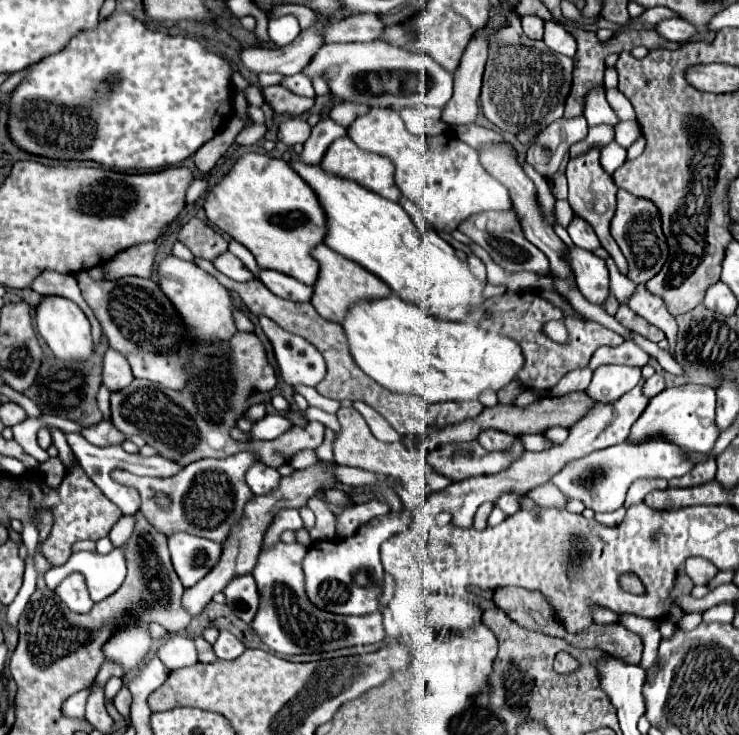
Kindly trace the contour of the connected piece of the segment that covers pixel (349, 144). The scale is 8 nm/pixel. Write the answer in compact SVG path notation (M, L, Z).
M348 135L336 139L328 147L320 167L324 171L328 171L330 175L336 175L336 177L342 177L342 179L350 179L350 181L354 181L354 183L378 193L384 199L390 199L390 201L398 201L400 199L400 189L394 183L394 167L392 167L392 163L386 157L382 157L382 155L362 151L360 147L356 147L356 143Z

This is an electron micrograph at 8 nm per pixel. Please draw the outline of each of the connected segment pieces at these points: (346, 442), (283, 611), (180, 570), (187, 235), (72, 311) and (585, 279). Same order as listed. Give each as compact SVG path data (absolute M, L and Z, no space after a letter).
M340 407L336 417L340 423L340 431L334 435L334 441L332 441L332 451L334 451L336 463L360 467L360 469L368 469L368 471L376 471L376 473L386 473L386 475L400 479L400 455L404 455L404 449L406 449L406 447L402 447L402 443L378 441L372 435L372 431L368 429L364 417L354 407Z
M276 543L272 551L260 553L258 565L252 571L260 593L260 609L252 621L252 629L256 631L256 635L280 655L320 653L382 641L384 625L380 613L348 617L328 613L312 605L302 581L302 559L306 553L308 547L304 547L302 543Z
M188 533L170 535L168 549L172 555L172 565L184 587L192 587L198 579L208 575L222 555L222 545Z
M192 217L178 233L178 239L190 247L194 257L204 257L214 261L224 251L228 251L228 241L202 219Z
M44 297L36 307L36 329L60 361L86 361L94 351L90 321L84 311L70 299Z
M570 247L568 261L572 261L572 269L580 293L590 303L604 305L606 299L610 297L610 277L608 277L606 261L578 247Z

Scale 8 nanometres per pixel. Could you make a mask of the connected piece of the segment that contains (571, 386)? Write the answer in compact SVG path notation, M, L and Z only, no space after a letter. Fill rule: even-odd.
M588 367L584 369L574 369L570 373L566 373L552 389L548 389L548 395L566 395L570 391L578 391L578 389L586 389L588 383L592 379L592 371Z

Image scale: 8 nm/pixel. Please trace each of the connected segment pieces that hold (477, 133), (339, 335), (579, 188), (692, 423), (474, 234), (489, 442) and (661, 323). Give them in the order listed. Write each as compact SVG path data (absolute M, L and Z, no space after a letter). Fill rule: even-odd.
M476 123L454 127L454 135L456 135L460 141L468 143L470 147L474 147L474 149L480 147L480 145L484 145L484 143L488 143L488 141L504 141L500 133L494 133L492 129L480 127L480 125L476 125Z
M216 273L214 277L228 291L236 291L240 295L240 299L244 301L244 305L254 315L266 315L266 317L270 317L282 329L286 329L286 331L290 331L294 335L304 337L306 341L310 341L322 353L322 357L326 359L326 365L328 365L328 373L326 373L324 381L316 387L320 395L324 395L328 399L336 399L336 401L350 399L350 401L364 401L364 403L368 403L380 415L384 415L390 421L390 425L402 437L420 437L424 433L424 429L428 429L428 425L432 425L428 403L424 399L420 399L418 395L392 395L390 391L384 391L384 387L380 387L374 379L370 379L368 375L364 375L364 371L360 371L360 367L356 367L356 363L354 363L354 359L350 355L348 339L346 339L346 333L344 333L342 325L322 319L310 303L294 303L294 301L288 301L288 299L276 297L258 279L248 281L248 283L236 283L236 281L228 279L226 275L220 275L220 273Z
M592 147L588 149L586 153L582 155L576 155L576 157L570 157L568 163L566 163L566 177L568 177L568 203L572 205L572 209L576 211L576 215L580 215L582 219L586 219L598 239L602 241L602 247L608 249L608 253L612 255L612 259L616 261L618 269L622 273L626 273L628 269L628 263L626 263L626 257L622 255L622 249L618 247L618 243L614 241L614 237L610 235L610 221L614 217L614 211L616 211L616 191L618 187L614 185L612 177L608 173L604 173L604 169L600 167L600 149L598 147Z
M686 383L678 387L666 387L664 391L660 391L656 397L648 401L644 413L632 425L626 441L640 445L646 439L656 437L674 443L686 451L708 453L712 451L714 441L718 439L718 429L714 425L714 407L716 407L716 389L710 385Z
M508 209L508 211L484 211L484 213L470 215L466 221L460 223L458 229L464 235L468 235L474 243L482 245L490 253L492 261L496 265L500 265L508 273L518 273L518 271L532 271L536 275L548 275L550 273L548 257L538 247L534 247L534 243L530 243L524 237L518 213L514 209Z
M486 429L478 435L478 443L488 451L500 451L508 447L508 443L512 443L512 435L504 431L496 431L496 429Z
M640 283L640 285L636 285L636 291L630 295L628 307L634 313L638 313L640 317L644 317L648 323L660 327L666 333L666 339L670 341L670 347L674 351L674 341L676 341L676 329L678 327L676 327L674 317L668 313L666 303L658 295L650 293L646 289L646 285Z

